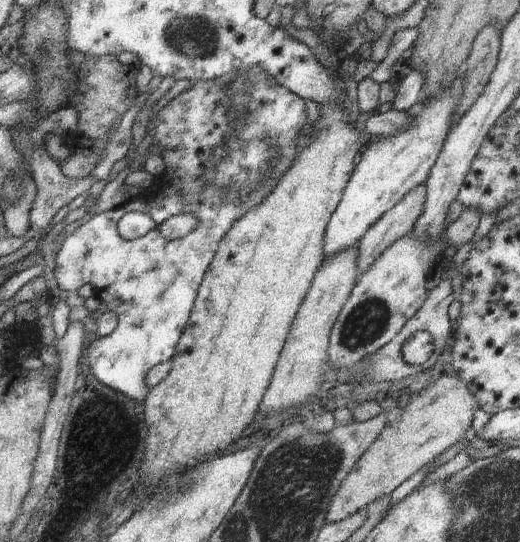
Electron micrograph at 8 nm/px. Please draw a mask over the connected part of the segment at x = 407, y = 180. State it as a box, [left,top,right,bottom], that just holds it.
[325,77,464,261]

